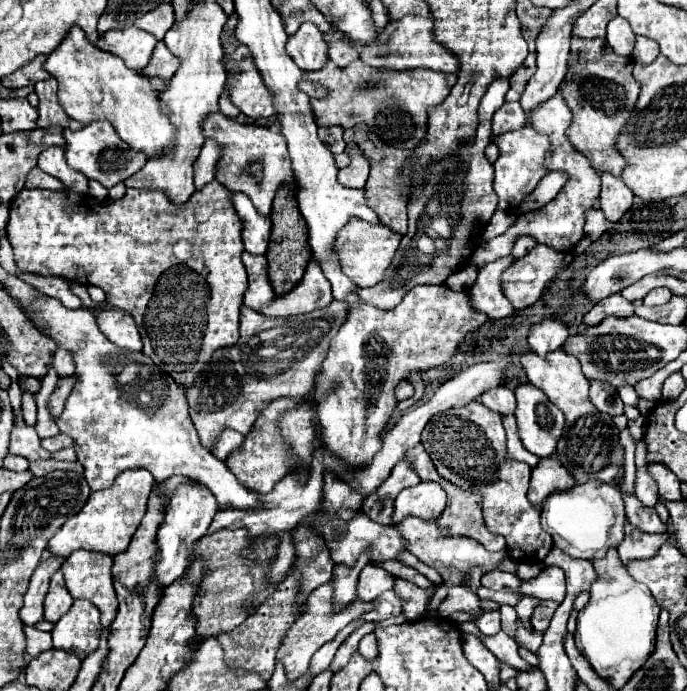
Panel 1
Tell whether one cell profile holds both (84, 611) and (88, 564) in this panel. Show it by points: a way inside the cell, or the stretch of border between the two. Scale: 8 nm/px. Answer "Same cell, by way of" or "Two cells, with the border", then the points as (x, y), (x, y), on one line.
Two cells, with the border (74, 600), (86, 599), (92, 602), (92, 604), (96, 606), (96, 608), (100, 611), (101, 625), (103, 626), (103, 629)

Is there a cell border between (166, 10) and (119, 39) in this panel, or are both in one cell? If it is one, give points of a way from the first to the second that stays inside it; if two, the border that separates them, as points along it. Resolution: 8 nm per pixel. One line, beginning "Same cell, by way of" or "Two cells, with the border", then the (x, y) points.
Two cells, with the border (135, 25), (136, 28), (149, 32), (150, 34), (152, 34), (152, 36), (155, 36), (159, 41)

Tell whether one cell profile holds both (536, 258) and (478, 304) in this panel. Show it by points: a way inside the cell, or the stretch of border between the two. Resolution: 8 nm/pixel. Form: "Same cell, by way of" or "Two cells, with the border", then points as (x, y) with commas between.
Two cells, with the border (515, 260), (500, 276), (502, 292), (512, 303), (515, 311)

